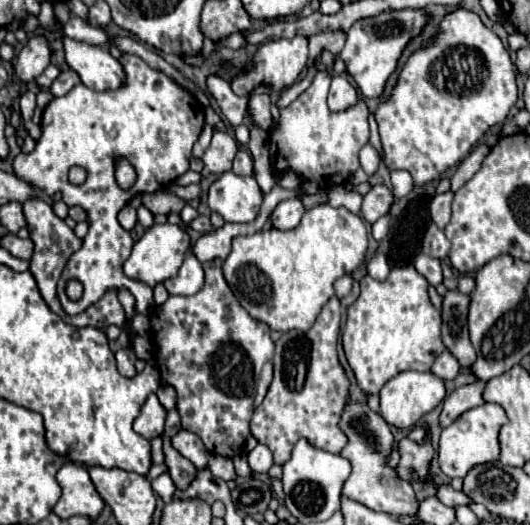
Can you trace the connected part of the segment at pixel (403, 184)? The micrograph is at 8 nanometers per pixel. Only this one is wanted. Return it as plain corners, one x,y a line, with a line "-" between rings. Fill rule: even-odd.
391,171
391,183
395,197
403,197
413,189
413,181
407,171

